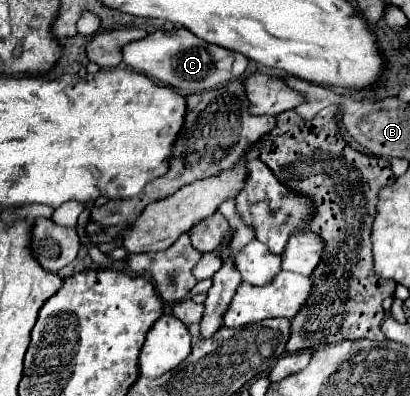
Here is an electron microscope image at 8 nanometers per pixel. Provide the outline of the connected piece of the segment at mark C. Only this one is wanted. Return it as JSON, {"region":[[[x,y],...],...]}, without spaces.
{"region":[[[177,26],[171,32],[157,30],[145,36],[143,40],[135,40],[127,44],[123,50],[123,60],[135,70],[147,74],[149,78],[163,82],[165,86],[173,86],[187,92],[205,92],[223,86],[227,80],[233,78],[231,66],[235,60],[235,52],[201,42],[201,38],[193,36],[183,26]]]}

